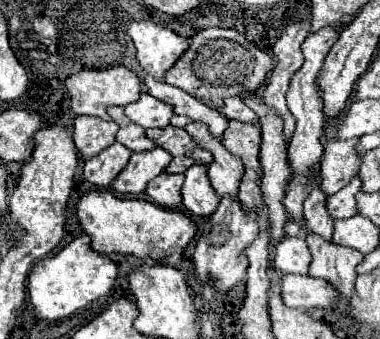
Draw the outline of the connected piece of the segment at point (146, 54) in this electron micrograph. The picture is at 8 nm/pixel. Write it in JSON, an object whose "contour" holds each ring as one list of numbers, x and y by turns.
{"contour":[[133,22,129,26,129,36,137,48,137,62,157,80,163,80,165,72,187,48,185,38,155,22]]}

